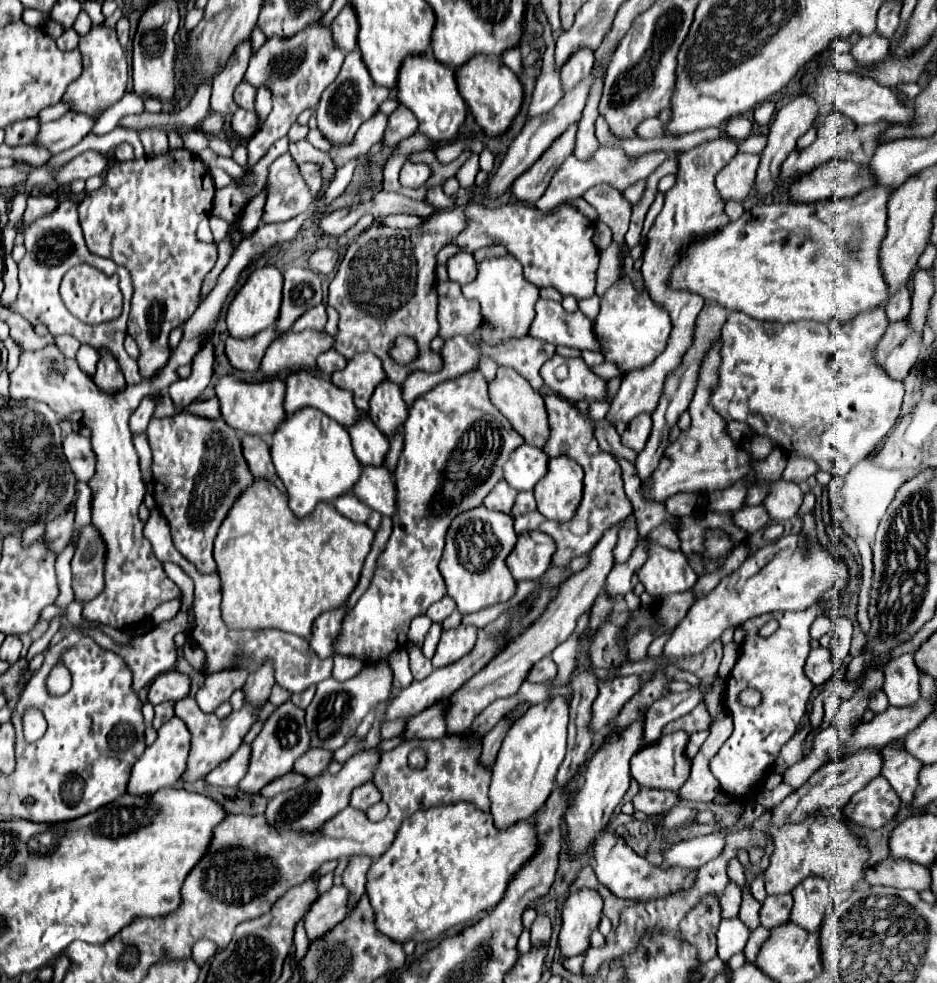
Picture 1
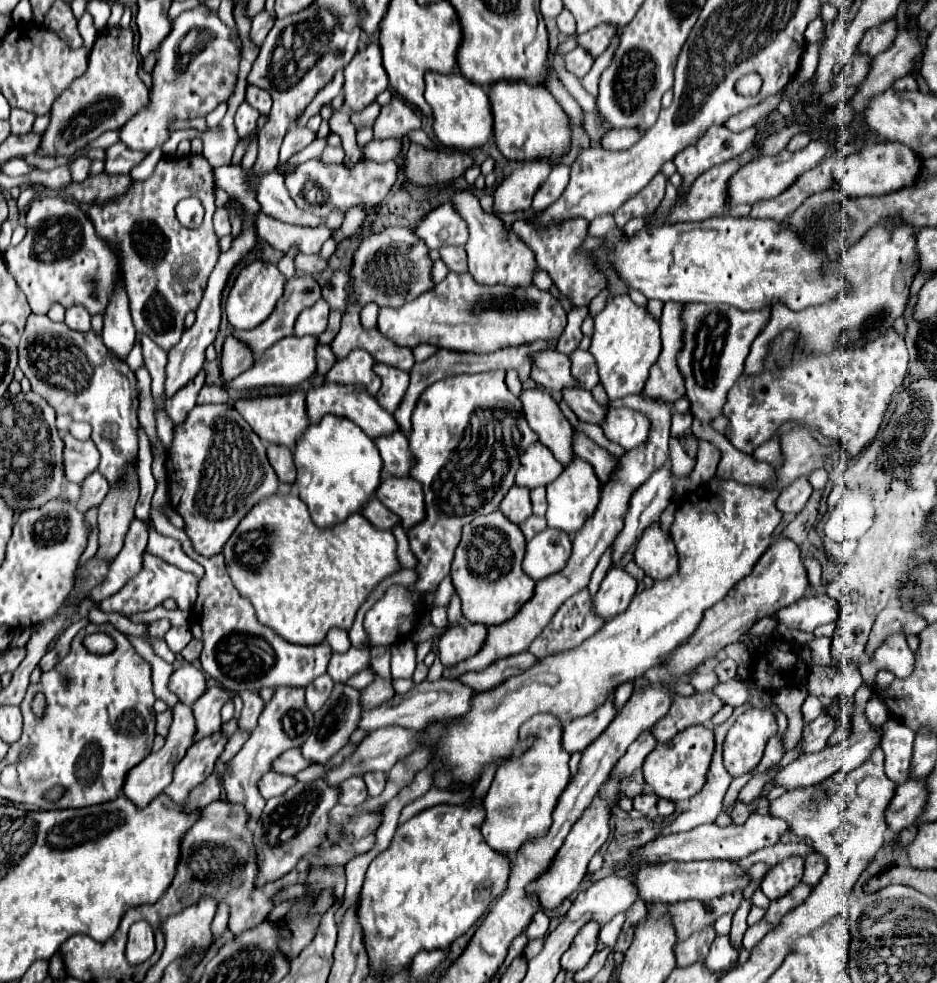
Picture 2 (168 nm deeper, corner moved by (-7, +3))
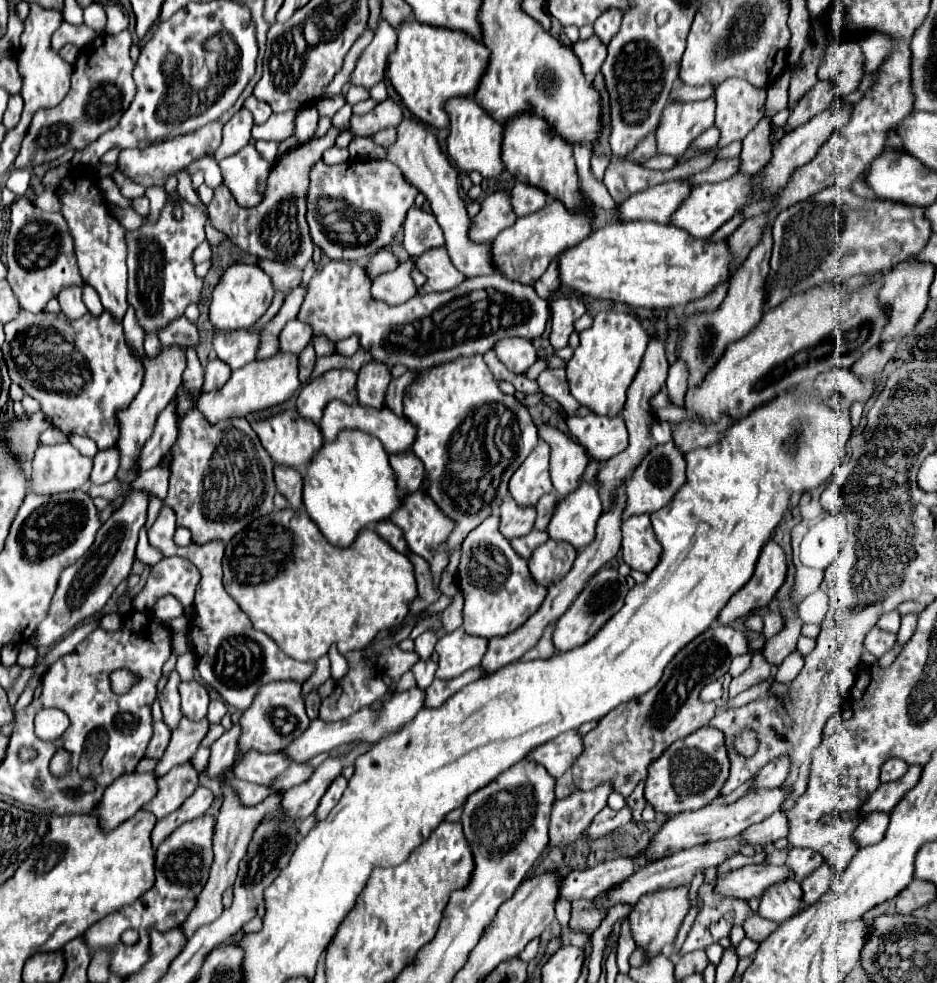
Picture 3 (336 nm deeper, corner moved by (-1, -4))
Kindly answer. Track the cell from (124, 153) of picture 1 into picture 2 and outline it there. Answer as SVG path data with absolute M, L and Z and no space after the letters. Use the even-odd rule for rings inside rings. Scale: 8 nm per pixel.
M198 5L172 21L170 35L162 41L152 69L150 105L120 127L120 141L134 151L152 151L170 137L172 119L206 117L234 93L242 49L234 43L232 29L222 23L218 11Z

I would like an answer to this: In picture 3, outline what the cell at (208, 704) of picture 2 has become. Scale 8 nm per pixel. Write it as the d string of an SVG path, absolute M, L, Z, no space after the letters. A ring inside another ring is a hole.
M182 718L180 728L172 730L170 744L168 744L164 756L160 758L160 762L156 764L156 776L164 776L174 766L188 762L196 754L202 738L208 734L208 728L210 728L210 724L206 718L202 718L200 722Z

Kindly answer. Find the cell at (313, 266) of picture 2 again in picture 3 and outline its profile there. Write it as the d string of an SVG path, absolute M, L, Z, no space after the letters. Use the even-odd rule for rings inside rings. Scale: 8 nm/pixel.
M260 260L258 266L272 278L274 288L282 290L288 294L292 288L296 288L302 280L302 270L296 266L288 266L282 262L272 262L272 260Z

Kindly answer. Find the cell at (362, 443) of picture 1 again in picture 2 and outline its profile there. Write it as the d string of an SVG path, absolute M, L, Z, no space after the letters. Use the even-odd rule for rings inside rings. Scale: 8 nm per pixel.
M394 433L390 437L378 437L376 439L376 447L382 455L382 461L384 461L384 475L392 475L392 477L410 477L410 469L414 467L414 455L410 453L408 449L408 439L404 433Z

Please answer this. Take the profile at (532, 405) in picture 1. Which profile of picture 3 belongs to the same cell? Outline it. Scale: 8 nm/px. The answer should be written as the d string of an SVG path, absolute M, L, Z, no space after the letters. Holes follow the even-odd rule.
M548 424L538 426L538 436L550 446L550 476L552 476L554 490L560 496L566 496L568 492L576 490L584 474L588 462L584 448L580 448L564 432Z

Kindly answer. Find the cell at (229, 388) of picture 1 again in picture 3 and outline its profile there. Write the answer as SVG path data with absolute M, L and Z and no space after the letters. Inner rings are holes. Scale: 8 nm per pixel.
M286 410L280 414L268 416L264 420L256 420L252 422L252 430L258 434L262 446L272 456L272 460L282 466L294 466L294 468L302 468L302 464L306 466L308 460L312 460L314 452L318 452L320 444L324 442L324 438L320 436L320 428L316 428L314 422L306 420L296 410Z

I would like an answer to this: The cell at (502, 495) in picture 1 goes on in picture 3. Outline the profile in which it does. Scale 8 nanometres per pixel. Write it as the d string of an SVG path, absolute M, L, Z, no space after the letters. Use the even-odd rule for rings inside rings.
M504 498L502 506L500 506L500 532L512 540L516 536L524 536L534 528L534 520L536 520L536 510L526 506L518 506L516 500L512 498Z

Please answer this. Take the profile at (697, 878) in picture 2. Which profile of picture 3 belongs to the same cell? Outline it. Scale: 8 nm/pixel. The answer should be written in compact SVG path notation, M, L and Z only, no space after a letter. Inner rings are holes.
M752 864L752 866L742 866L738 870L730 870L718 876L716 882L712 884L712 890L726 898L750 900L750 898L760 898L768 886L780 880L786 880L790 876L792 872L788 872L786 866Z

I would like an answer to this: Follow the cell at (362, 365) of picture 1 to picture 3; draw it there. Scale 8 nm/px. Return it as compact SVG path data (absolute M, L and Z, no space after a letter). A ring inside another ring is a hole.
M336 368L328 370L326 374L312 380L312 384L306 384L296 400L298 412L316 422L322 416L324 404L328 400L342 400L346 404L356 402L356 372L350 368Z

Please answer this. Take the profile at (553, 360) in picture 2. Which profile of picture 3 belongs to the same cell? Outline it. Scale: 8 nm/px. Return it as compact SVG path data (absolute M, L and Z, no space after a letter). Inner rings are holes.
M508 338L496 344L496 356L516 374L526 374L528 368L538 360L538 354L530 340Z

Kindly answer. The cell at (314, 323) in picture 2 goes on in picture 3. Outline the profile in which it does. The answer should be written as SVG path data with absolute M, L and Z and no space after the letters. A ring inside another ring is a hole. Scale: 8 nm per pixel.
M294 318L284 326L278 340L280 340L280 350L282 352L300 354L312 342L312 328L304 322L300 322L298 318Z

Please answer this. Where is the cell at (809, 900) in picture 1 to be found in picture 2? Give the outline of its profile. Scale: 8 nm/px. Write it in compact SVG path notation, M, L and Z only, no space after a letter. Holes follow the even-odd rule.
M816 851L808 853L804 857L804 877L802 877L802 881L808 883L808 885L818 885L820 877L824 873L826 873L826 859Z

